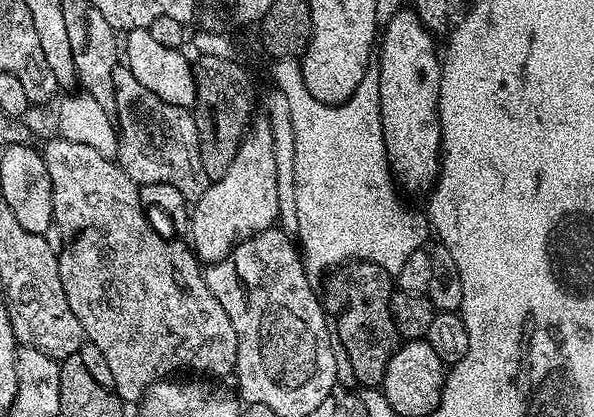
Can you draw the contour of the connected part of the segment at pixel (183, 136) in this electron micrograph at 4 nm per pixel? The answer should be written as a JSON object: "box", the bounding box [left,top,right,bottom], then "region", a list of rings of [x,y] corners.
{"box":[112,63,211,203],"region":[[[125,63],[113,71],[112,108],[117,127],[115,160],[121,170],[139,187],[167,183],[185,196],[186,202],[196,203],[211,182],[201,162],[201,140],[192,112],[186,106],[159,99],[155,91],[147,91]]]}

